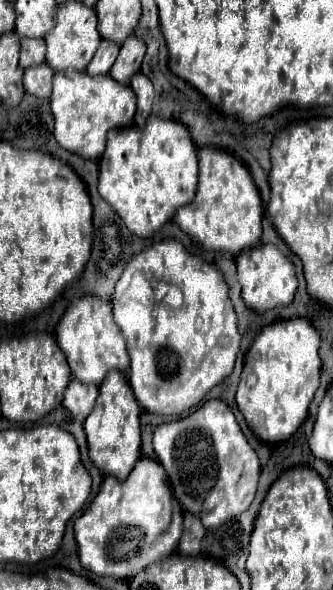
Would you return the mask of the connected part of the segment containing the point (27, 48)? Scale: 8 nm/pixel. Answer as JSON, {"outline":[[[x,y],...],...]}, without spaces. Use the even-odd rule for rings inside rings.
{"outline":[[[22,39],[20,45],[20,67],[28,69],[32,65],[44,63],[44,53],[46,53],[46,43],[44,39]]]}

